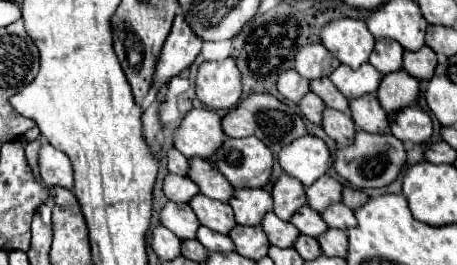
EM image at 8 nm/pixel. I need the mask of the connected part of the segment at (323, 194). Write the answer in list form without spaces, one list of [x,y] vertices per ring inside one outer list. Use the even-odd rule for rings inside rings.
[[[325,174],[317,178],[317,182],[313,182],[311,186],[305,186],[305,196],[307,204],[319,212],[333,202],[341,202],[341,184],[329,174]]]

